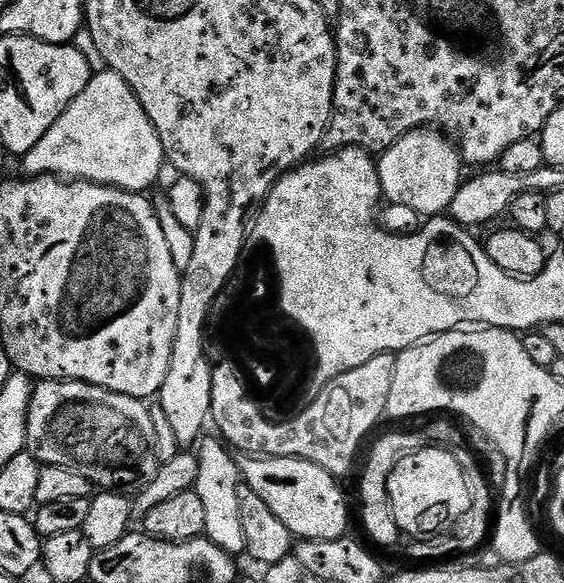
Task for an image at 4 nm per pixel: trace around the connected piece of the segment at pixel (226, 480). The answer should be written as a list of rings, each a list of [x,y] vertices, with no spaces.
[[[202,438],[195,451],[199,461],[199,477],[195,489],[199,493],[199,498],[203,500],[207,520],[204,538],[219,545],[219,549],[223,549],[228,555],[237,557],[245,549],[243,524],[239,518],[239,485],[243,481],[241,468],[234,452],[220,438],[212,438]]]

